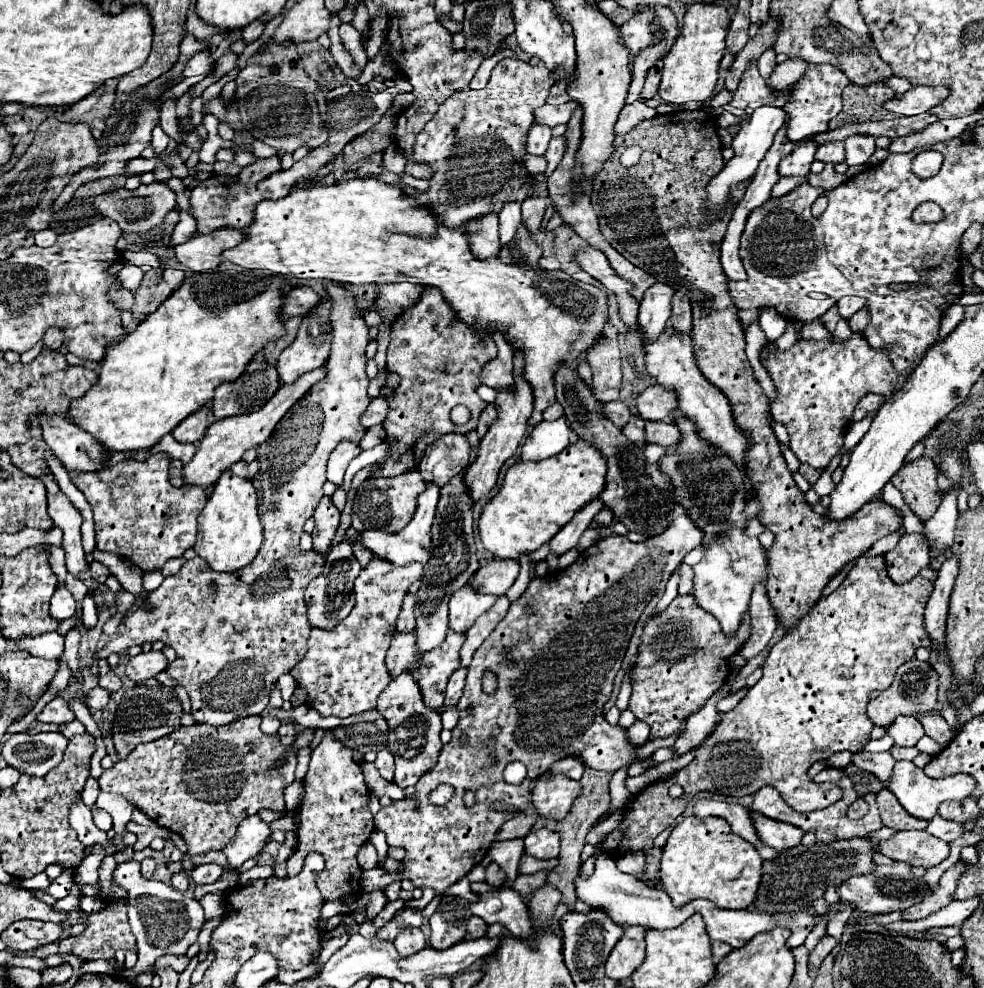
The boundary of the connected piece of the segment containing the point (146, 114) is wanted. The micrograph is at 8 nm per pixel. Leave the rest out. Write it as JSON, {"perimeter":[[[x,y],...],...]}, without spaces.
{"perimeter":[[[186,34],[184,36],[184,40],[182,40],[182,44],[180,44],[180,60],[178,60],[178,64],[174,64],[172,66],[172,70],[168,70],[166,74],[162,74],[160,78],[154,78],[150,84],[146,84],[146,86],[142,86],[140,90],[134,90],[132,94],[128,94],[128,96],[124,96],[116,106],[114,106],[114,112],[108,116],[108,120],[106,120],[106,130],[104,130],[104,134],[102,134],[102,138],[100,138],[100,150],[102,150],[102,154],[100,154],[100,162],[94,166],[94,168],[90,168],[90,170],[80,170],[78,174],[74,174],[72,176],[72,180],[70,180],[70,186],[72,188],[78,188],[80,184],[86,184],[86,182],[92,182],[92,180],[100,180],[100,178],[108,178],[108,176],[120,176],[120,174],[124,174],[126,170],[126,164],[130,162],[130,160],[134,160],[134,158],[138,158],[140,156],[140,152],[150,144],[150,140],[152,140],[152,130],[158,126],[158,120],[160,120],[160,96],[166,92],[166,90],[170,90],[174,84],[178,84],[178,82],[182,82],[184,80],[184,66],[186,66],[186,62],[192,58],[192,54],[198,54],[200,50],[208,50],[210,48],[210,44],[206,44],[206,42],[200,42],[198,38],[194,38],[192,34]]]}

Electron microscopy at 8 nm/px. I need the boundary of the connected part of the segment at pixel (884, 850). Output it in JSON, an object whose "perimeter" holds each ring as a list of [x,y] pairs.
{"perimeter":[[[920,830],[896,832],[892,838],[878,844],[878,852],[892,858],[908,862],[910,866],[932,868],[946,860],[950,848],[946,842],[940,842],[936,836]]]}

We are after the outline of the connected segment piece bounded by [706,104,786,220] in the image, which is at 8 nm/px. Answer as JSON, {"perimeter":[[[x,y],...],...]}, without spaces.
{"perimeter":[[[772,104],[760,106],[760,108],[756,108],[756,110],[752,112],[750,122],[748,122],[746,126],[742,126],[740,132],[734,136],[732,148],[734,148],[736,156],[734,156],[732,160],[728,160],[726,166],[724,166],[724,170],[722,170],[716,178],[712,178],[710,184],[706,186],[706,194],[708,194],[706,200],[708,200],[708,216],[710,216],[710,220],[714,220],[716,216],[722,214],[726,202],[730,200],[730,188],[736,186],[736,184],[740,184],[742,180],[748,180],[748,178],[756,172],[760,160],[764,158],[764,154],[766,154],[768,148],[772,146],[772,140],[774,140],[776,132],[784,126],[784,122],[786,122],[786,112],[784,112],[784,108],[778,108],[778,106],[772,106]]]}

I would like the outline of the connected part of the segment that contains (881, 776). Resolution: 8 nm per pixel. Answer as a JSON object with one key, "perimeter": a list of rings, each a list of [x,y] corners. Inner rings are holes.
{"perimeter":[[[856,752],[852,756],[852,762],[864,770],[864,772],[870,772],[874,774],[882,784],[888,786],[890,778],[892,778],[892,766],[896,764],[896,760],[892,758],[890,752]]]}

